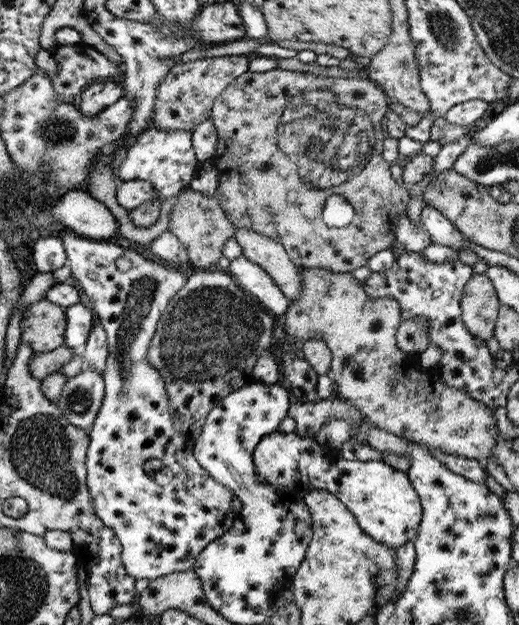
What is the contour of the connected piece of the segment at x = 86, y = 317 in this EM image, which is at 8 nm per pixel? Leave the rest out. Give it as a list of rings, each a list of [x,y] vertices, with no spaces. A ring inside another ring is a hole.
[[[79,302],[71,307],[66,307],[65,310],[64,345],[74,350],[79,345],[86,343],[91,331],[93,316],[91,311]]]

